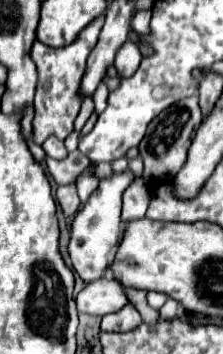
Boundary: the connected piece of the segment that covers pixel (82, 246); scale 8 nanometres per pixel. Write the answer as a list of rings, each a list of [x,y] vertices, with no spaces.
[[[132,172],[114,174],[108,180],[102,180],[98,190],[90,196],[90,200],[84,204],[84,208],[74,216],[72,230],[70,230],[70,260],[74,270],[80,274],[80,278],[90,284],[98,278],[102,278],[104,270],[108,268],[108,252],[110,248],[120,240],[120,210],[122,210],[122,190],[134,180]]]

